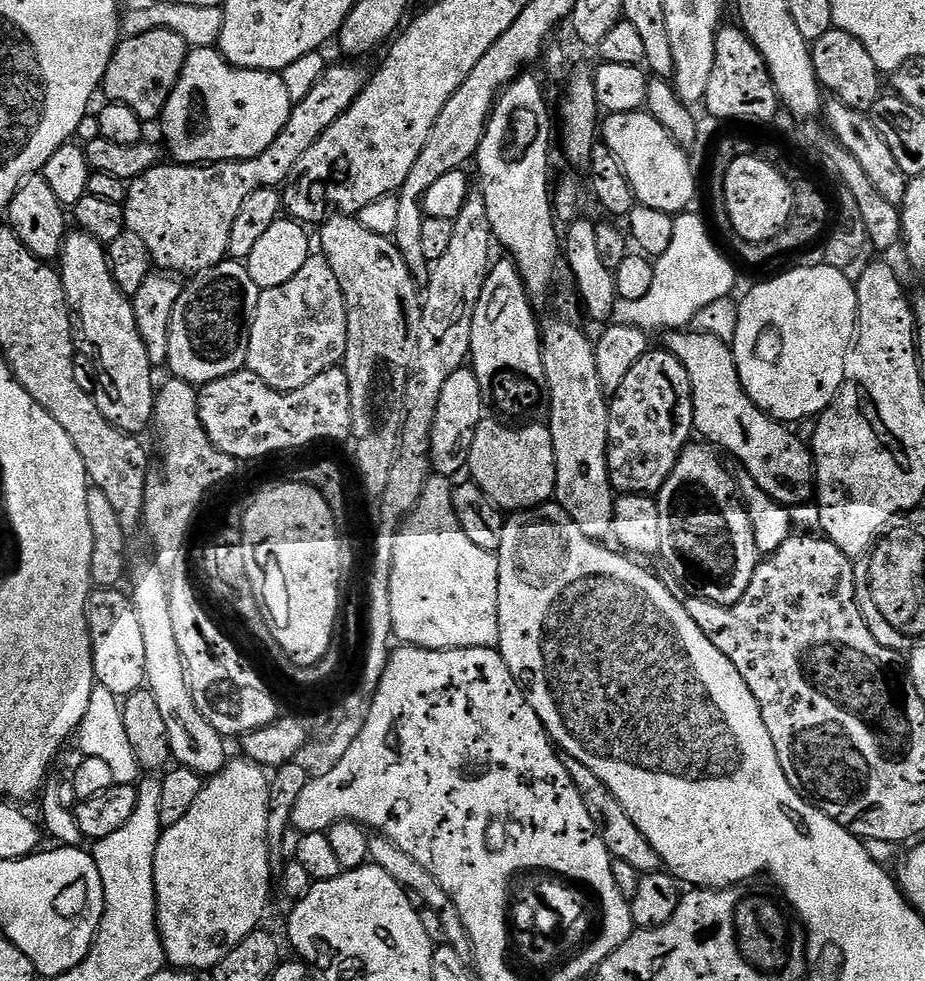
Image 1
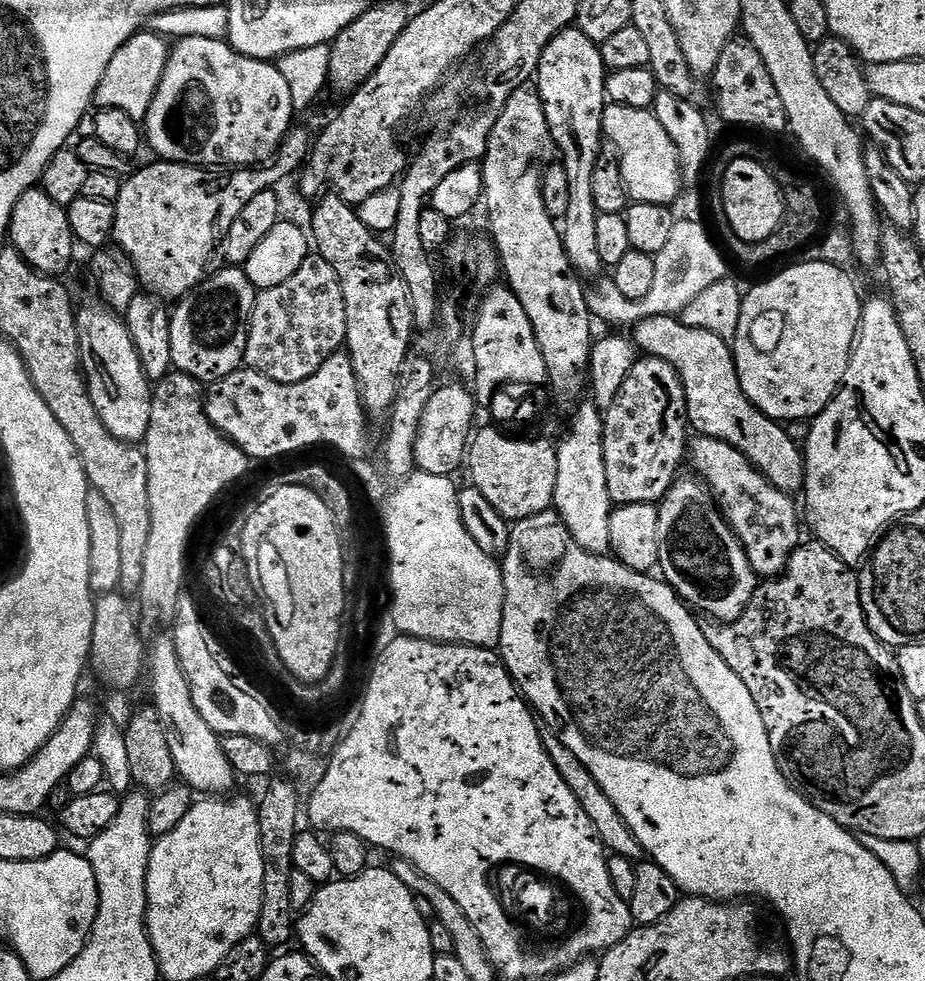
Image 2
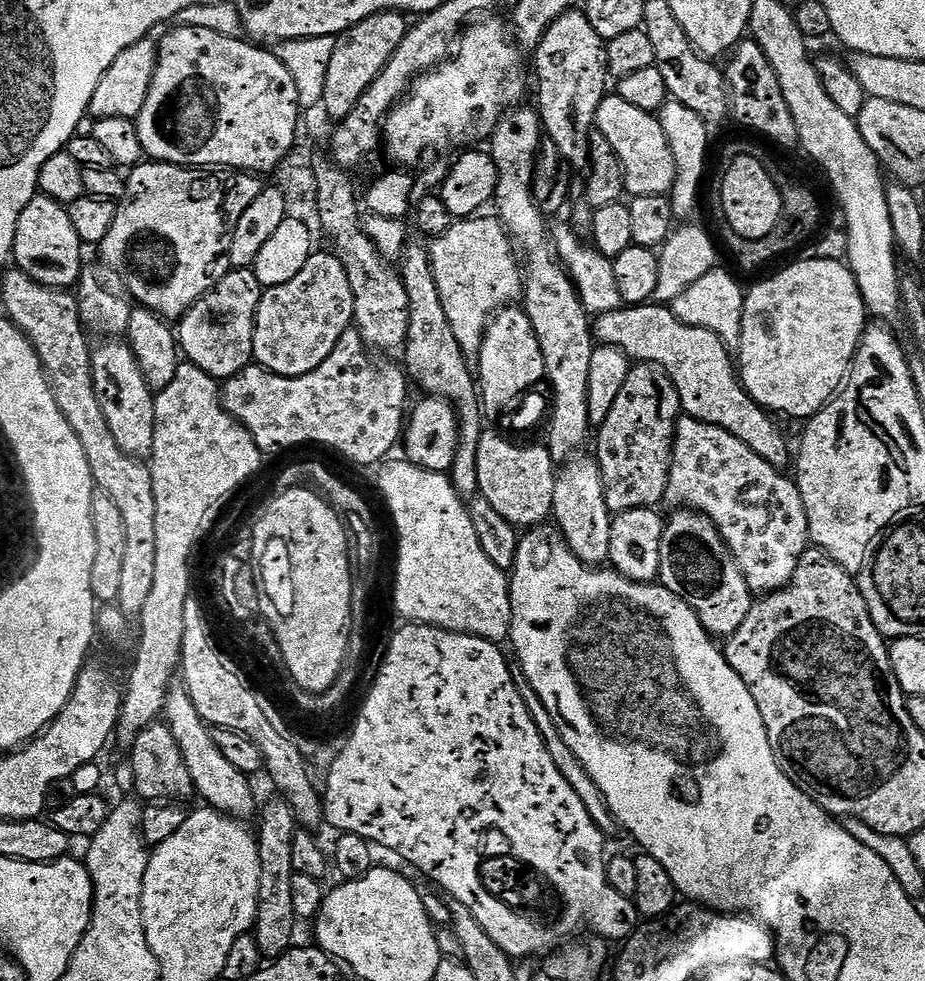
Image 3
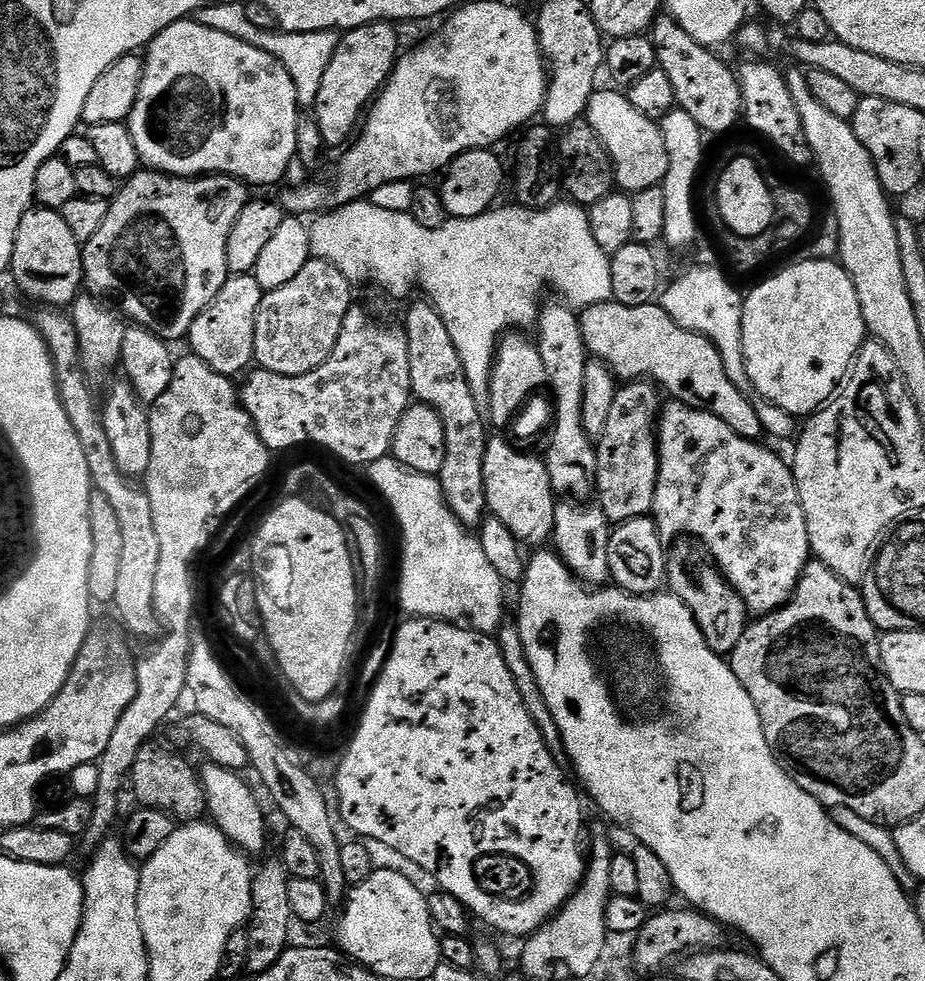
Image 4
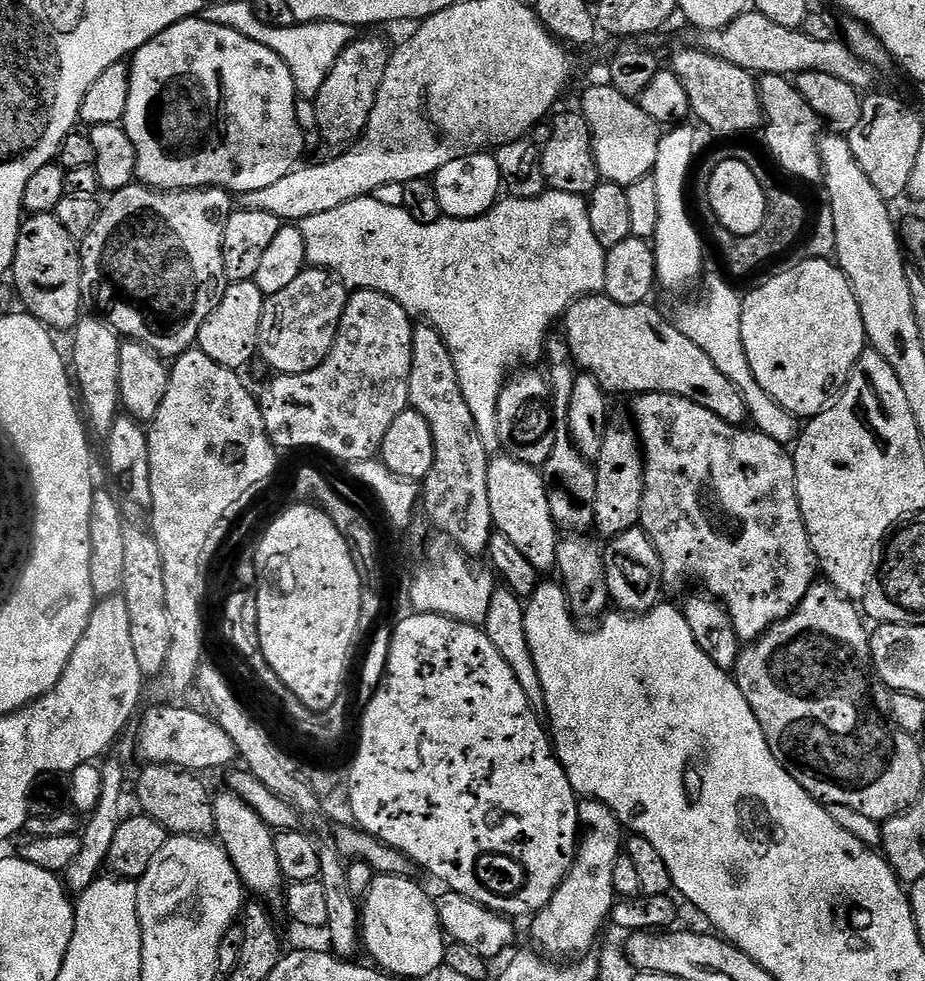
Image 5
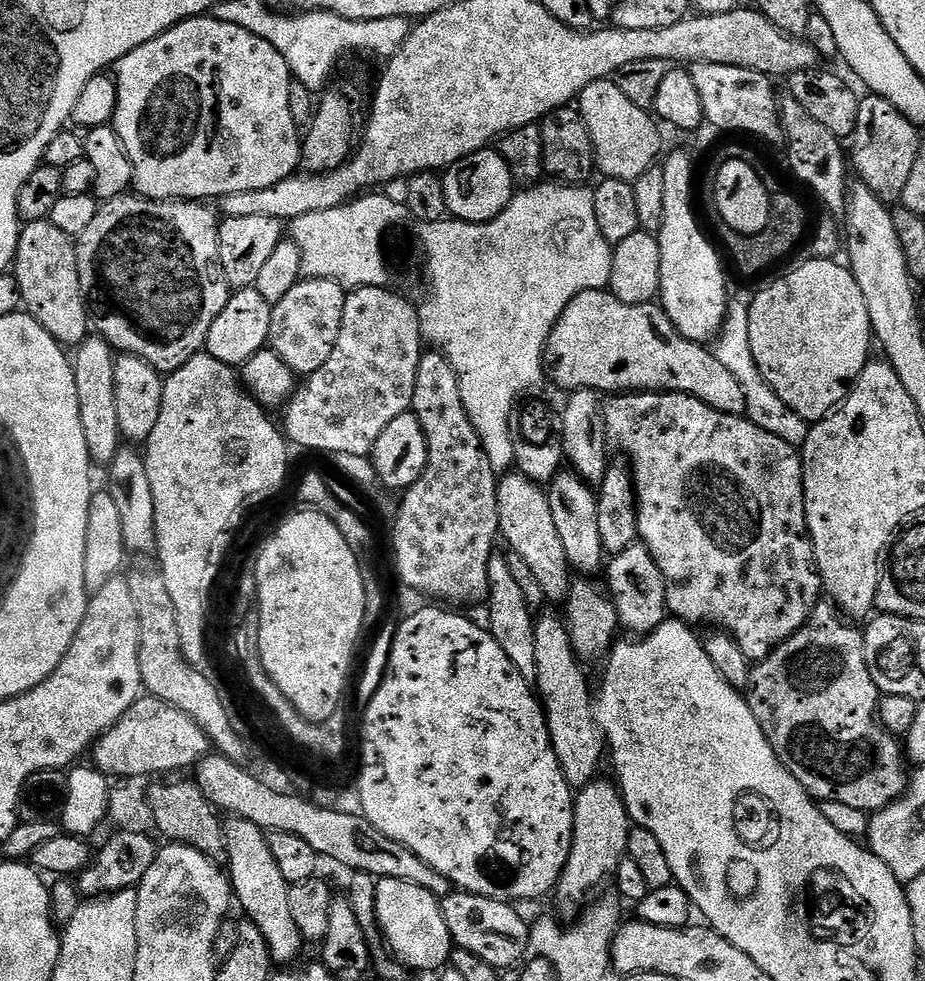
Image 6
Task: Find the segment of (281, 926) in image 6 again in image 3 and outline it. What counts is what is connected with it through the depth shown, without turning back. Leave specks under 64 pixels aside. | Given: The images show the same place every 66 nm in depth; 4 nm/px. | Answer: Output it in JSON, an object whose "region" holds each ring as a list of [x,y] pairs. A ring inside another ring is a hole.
{"region":[[[182,686],[168,689],[168,697],[164,703],[163,719],[174,734],[174,742],[180,747],[182,758],[186,762],[186,770],[190,770],[192,786],[197,797],[201,796],[203,803],[220,812],[223,816],[233,817],[241,822],[247,821],[248,815],[258,808],[256,796],[252,793],[249,777],[242,770],[230,766],[226,756],[218,750],[212,738],[212,728],[205,724],[204,719],[194,710],[194,702],[190,702],[190,694]]]}

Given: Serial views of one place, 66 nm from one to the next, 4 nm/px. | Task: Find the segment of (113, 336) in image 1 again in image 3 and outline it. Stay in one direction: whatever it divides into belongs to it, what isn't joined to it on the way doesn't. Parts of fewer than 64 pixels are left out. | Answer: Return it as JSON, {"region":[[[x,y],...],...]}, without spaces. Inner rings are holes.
{"region":[[[108,338],[100,343],[104,344],[92,348],[92,381],[102,414],[106,414],[106,423],[110,425],[110,434],[114,434],[114,442],[118,442],[127,456],[151,457],[156,397],[142,378],[140,367],[127,343],[116,338]]]}

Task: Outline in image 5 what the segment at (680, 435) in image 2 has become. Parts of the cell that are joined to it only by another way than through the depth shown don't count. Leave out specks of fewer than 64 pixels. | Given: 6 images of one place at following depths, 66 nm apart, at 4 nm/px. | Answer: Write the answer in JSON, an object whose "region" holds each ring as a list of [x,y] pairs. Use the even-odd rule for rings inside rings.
{"region":[[[609,419],[606,426],[606,438],[602,442],[602,451],[598,453],[594,467],[596,469],[596,489],[594,490],[595,531],[600,531],[601,534],[599,533],[599,535],[604,538],[626,534],[626,530],[639,525],[642,502],[644,501],[644,449],[640,446],[640,433],[636,431],[636,425],[631,419]]]}

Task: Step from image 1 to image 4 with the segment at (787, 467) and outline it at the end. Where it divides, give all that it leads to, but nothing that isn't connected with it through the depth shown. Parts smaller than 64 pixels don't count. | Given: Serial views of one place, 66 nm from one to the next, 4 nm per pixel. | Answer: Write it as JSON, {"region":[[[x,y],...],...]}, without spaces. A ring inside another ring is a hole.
{"region":[[[609,302],[606,304],[592,305],[589,308],[583,309],[579,313],[579,317],[580,325],[582,326],[582,338],[584,339],[584,345],[588,348],[589,357],[604,361],[611,368],[612,375],[616,377],[617,381],[631,382],[650,378],[651,383],[659,386],[667,395],[669,392],[672,395],[669,397],[673,401],[714,414],[714,418],[722,418],[722,422],[726,422],[726,426],[730,426],[730,430],[734,430],[734,434],[738,434],[742,438],[759,441],[765,435],[764,427],[762,426],[762,422],[758,422],[758,414],[754,410],[751,399],[742,390],[738,390],[738,386],[734,386],[734,382],[730,382],[730,378],[722,366],[722,354],[718,354],[718,350],[706,338],[702,338],[690,330],[682,330],[682,326],[678,326],[678,322],[674,322],[674,318],[670,318],[670,314],[666,314],[666,310],[662,310],[659,303],[653,302],[651,304],[643,304],[642,306],[622,306],[615,302]]]}

